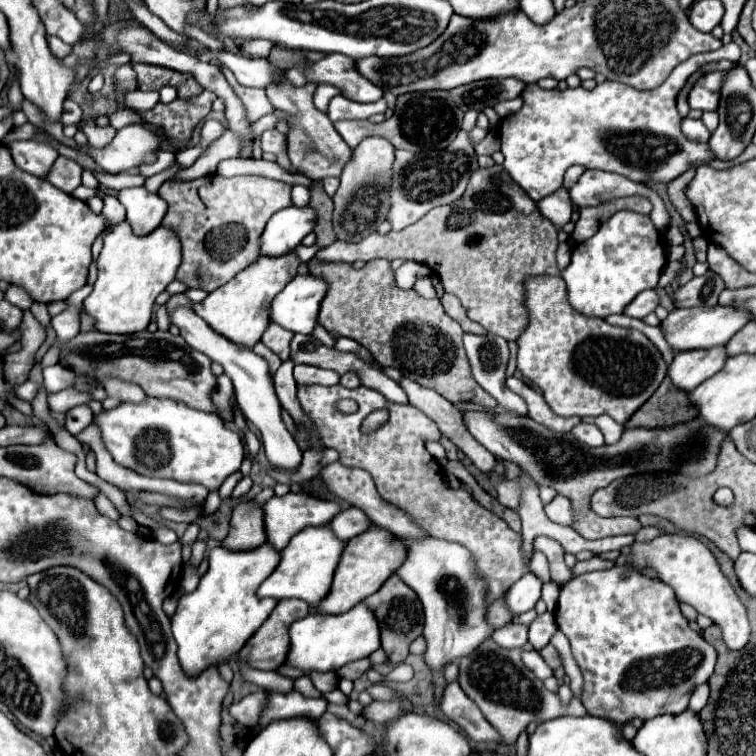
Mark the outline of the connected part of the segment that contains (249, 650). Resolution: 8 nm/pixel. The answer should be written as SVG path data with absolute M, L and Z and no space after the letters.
M279 600L263 626L239 650L239 662L255 670L277 670L289 650L289 626L309 612L309 604L303 600Z

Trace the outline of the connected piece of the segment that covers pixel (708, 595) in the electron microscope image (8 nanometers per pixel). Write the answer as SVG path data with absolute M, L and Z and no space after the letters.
M663 534L647 544L635 542L631 546L631 550L633 550L633 564L639 568L643 568L647 564L651 568L655 568L659 572L661 582L669 584L681 602L691 604L699 614L709 616L721 628L723 640L731 650L739 650L747 644L751 630L749 630L745 606L737 598L729 580L723 576L715 556L703 542L699 542L693 536Z

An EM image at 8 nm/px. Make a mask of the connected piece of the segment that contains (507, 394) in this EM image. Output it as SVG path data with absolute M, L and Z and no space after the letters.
M487 332L487 334L481 334L481 336L479 334L465 334L463 344L465 344L465 350L467 350L467 358L471 362L471 374L477 380L477 384L497 400L497 406L505 414L517 414L517 416L525 414L527 416L527 404L523 402L523 398L519 398L511 390L507 390L507 384L505 384L505 372L507 372L507 362L509 362L507 340Z

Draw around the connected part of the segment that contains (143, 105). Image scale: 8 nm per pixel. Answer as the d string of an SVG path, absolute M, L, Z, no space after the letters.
M133 90L133 92L125 92L119 104L121 104L123 108L133 110L133 112L147 112L147 110L151 110L157 102L159 102L159 94L157 94L157 92Z

